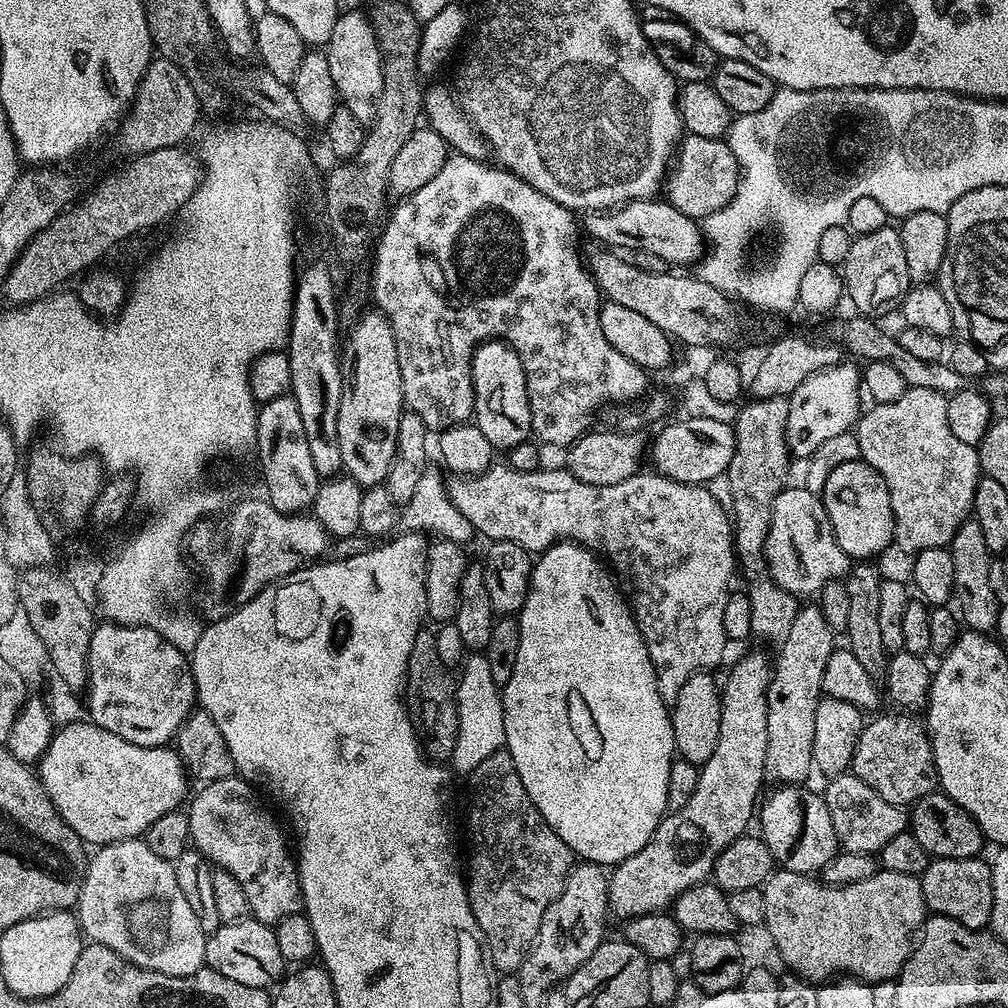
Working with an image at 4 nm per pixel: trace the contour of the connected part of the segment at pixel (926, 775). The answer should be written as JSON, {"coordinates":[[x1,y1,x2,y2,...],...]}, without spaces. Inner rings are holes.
{"coordinates":[[900,715,904,716,880,716,865,723,854,750,850,772,876,790,886,802,911,806,937,791,938,781,927,727,911,715]]}

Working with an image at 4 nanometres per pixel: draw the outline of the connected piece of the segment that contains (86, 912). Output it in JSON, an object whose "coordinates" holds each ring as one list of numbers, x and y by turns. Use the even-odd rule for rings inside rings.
{"coordinates":[[144,838,119,840,97,847,95,852,88,862,80,899,74,905,83,935,93,944,101,944,114,950,114,954,118,954,126,962,139,968,154,970,158,974,189,976,205,967,206,934,194,910,190,910,190,902,186,902,186,897,182,895,182,886,178,886,173,861,154,854]]}

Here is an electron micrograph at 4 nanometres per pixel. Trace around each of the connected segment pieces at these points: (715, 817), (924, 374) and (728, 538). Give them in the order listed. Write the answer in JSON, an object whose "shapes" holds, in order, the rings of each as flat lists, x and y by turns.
{"shapes":[[[760,652,744,656,732,668,728,681,723,681,720,693,720,729,718,746,714,754,700,768,698,790,690,797,690,802,682,810,665,815,654,830,650,842,630,858,615,865,608,878,608,907,613,917,620,916,621,921,633,920,636,916,651,912,664,912,675,905,676,899,696,884,703,884,712,875,712,868,726,846,733,844,739,836,749,831,748,823,753,823,758,808,760,787,766,784,764,767,766,766,766,714,768,713,768,684,772,680,773,669,770,660]],[[852,314,849,320,844,320,837,326,836,332,840,335,838,344,845,353,853,352,856,356,861,356,861,361,867,362,890,362,890,366,894,366,894,370,898,370,898,374,902,374,902,378,906,378,908,387,925,388,926,390,938,390,945,394,961,391,965,387,966,381,963,376,958,374,958,370,954,370,952,365,940,360,923,360,915,354,910,354,910,350,906,350,906,346,900,344,899,339,895,335,891,336,884,328,879,328,875,319]],[[493,466,487,468,485,472,481,472,479,476,452,478,447,481,448,497,454,502,454,506,462,514,462,518,466,518,466,522,470,522,470,526,474,526,481,537,485,536,485,541,509,540,522,546,530,554,545,552,553,544,571,542,581,544,584,548,590,548,603,557,610,565,615,579,622,585,622,591,632,609,632,615,636,618,638,630,646,642,650,662,656,671,658,694,663,698,665,704,671,706,678,698,678,690,682,690,682,686,686,686,686,678,690,678,696,672,712,670,712,667,724,656,726,637,722,626,722,610,726,610,726,602,730,595,730,589,733,587,733,585,731,586,732,575,735,574,736,568,738,569,738,557,734,547,734,524,725,505,723,508,716,501,715,494,707,492,709,490,707,487,698,484,679,484,659,474,651,474,652,476,637,474,626,478,626,482,614,482,614,486,590,486,590,482,582,482,578,478,574,478,574,474,563,467,560,467,561,469,546,468,535,472,523,472,509,466,503,466,503,468]]]}

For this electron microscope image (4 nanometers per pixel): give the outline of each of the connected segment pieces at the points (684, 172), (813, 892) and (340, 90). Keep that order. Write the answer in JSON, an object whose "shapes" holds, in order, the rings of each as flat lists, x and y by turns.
{"shapes":[[[685,135,678,145,674,163,666,176,666,199,669,204,682,210,682,214,700,222,732,201,739,184,740,164,734,158,728,143,723,139]],[[776,870,764,881,762,891,766,902,763,927,768,928,768,936,784,959,787,971,805,982,828,982,841,974,861,982,895,980,908,961,926,919,922,886,910,874,876,870,865,881,833,887,802,872]],[[341,11,334,22,334,30,328,39,326,51,330,62,330,75,334,77,336,94,342,101,343,107,348,108,350,114,354,114,354,118,361,120,364,125,371,125,382,98,382,58,380,57,378,38,371,19,365,13,363,16,360,12]]]}

